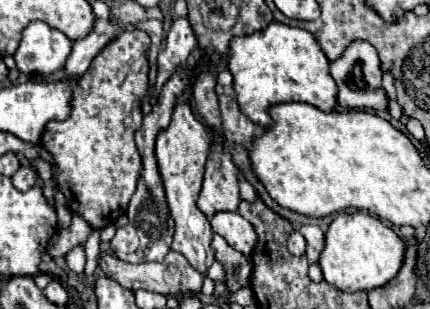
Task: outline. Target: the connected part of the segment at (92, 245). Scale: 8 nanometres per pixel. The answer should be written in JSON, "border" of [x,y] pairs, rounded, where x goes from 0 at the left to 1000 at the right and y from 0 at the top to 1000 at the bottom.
{"border":[[[214,738],[214,764],[200,777],[200,828],[205,828],[205,893],[219,887],[228,861],[228,809],[233,809],[233,744]]]}

